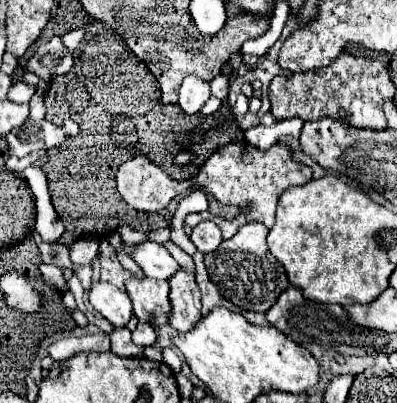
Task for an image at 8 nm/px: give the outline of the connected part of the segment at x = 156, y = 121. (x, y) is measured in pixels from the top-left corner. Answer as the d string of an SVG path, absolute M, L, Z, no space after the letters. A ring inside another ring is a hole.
M81 42L75 52L73 70L67 76L55 76L49 82L45 92L47 120L63 126L67 118L79 124L77 138L65 138L61 146L49 150L49 162L43 166L43 172L49 180L49 192L59 218L65 222L61 244L69 246L79 238L95 236L107 238L119 226L129 226L139 232L149 232L157 228L157 214L143 214L129 208L115 190L117 168L137 154L147 156L163 171L175 180L187 180L203 166L205 158L211 156L217 148L243 140L243 130L237 120L231 116L231 108L223 106L213 114L221 120L215 128L209 128L203 134L203 140L195 144L193 130L201 126L207 116L203 114L185 114L179 104L165 106L151 94L157 94L157 84L149 82L143 86L143 96L139 100L139 84L133 80L133 50L131 48L107 48L101 44ZM178 152L191 152L195 156L193 163L179 167L173 164Z

